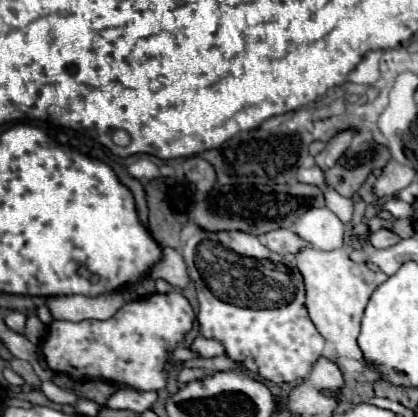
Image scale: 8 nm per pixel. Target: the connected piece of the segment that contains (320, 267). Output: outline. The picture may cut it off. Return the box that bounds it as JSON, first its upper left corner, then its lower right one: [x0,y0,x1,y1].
[296,249,388,367]

